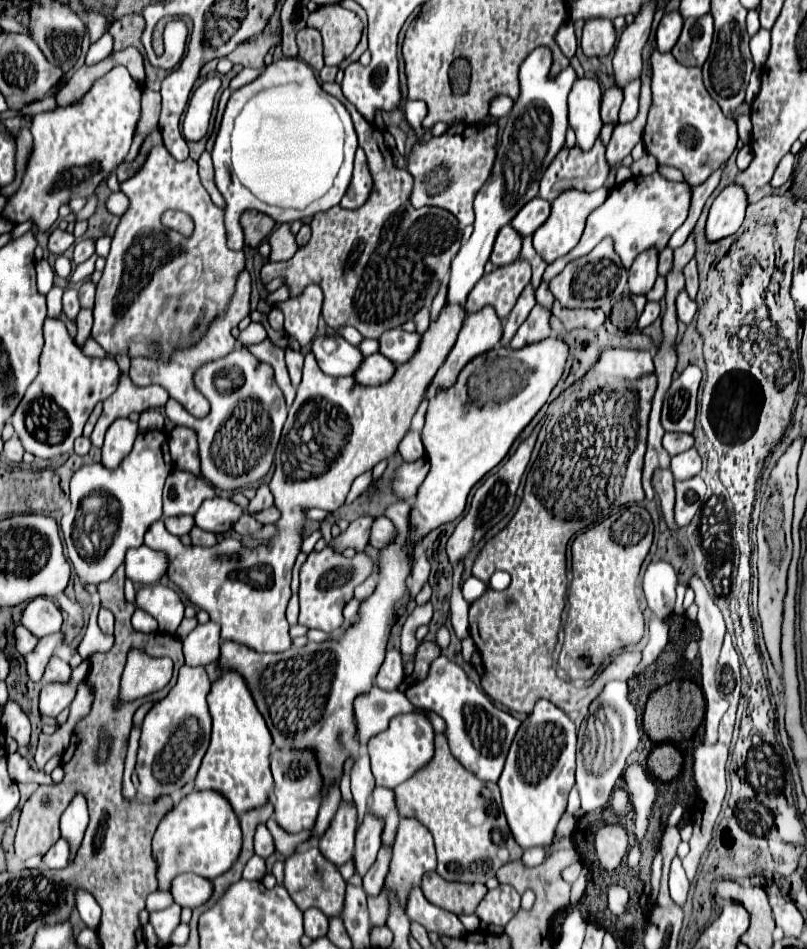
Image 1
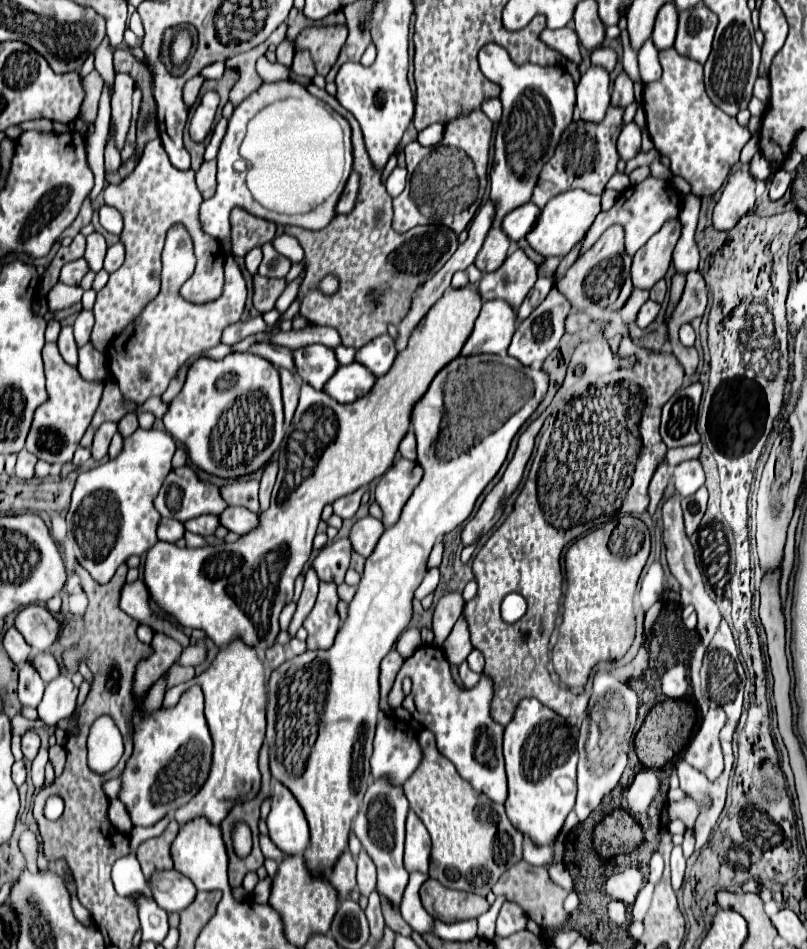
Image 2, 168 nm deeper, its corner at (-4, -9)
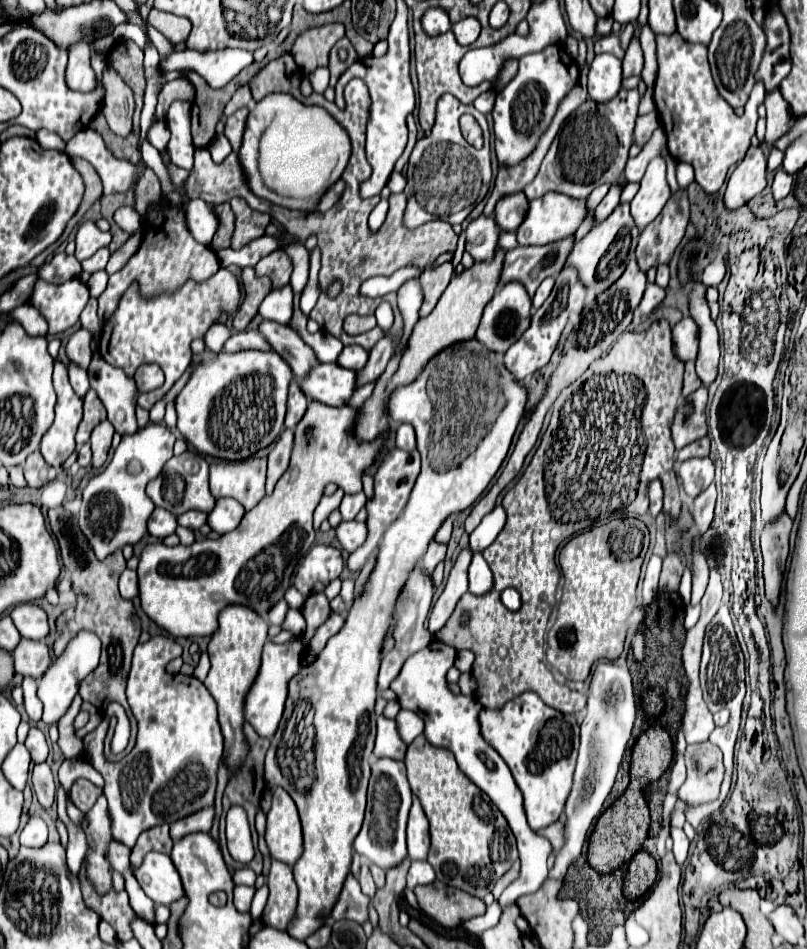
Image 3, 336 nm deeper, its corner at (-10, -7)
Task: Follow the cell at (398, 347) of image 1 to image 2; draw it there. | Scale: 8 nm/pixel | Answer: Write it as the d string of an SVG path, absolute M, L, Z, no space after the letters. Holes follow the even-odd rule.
M390 334L378 336L358 350L356 362L364 364L374 376L384 376L388 368L392 368L392 360L396 360L396 344Z

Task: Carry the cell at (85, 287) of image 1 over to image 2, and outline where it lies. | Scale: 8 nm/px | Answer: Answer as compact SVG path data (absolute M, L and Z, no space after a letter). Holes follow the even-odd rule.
M82 310L76 316L76 322L74 322L74 336L76 336L76 344L78 346L84 346L90 340L92 326L94 326L94 314L92 314L92 310Z

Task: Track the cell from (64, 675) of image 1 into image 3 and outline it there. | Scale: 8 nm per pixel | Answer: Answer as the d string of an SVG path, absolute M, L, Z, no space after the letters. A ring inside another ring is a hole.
M22 638L10 654L14 658L14 670L34 680L38 680L52 662L50 648L44 642L34 642L26 638Z

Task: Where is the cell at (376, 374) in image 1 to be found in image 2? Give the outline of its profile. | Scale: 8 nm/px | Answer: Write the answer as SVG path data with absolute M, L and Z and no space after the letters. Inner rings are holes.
M348 364L348 366L340 366L336 370L336 374L328 380L328 384L324 386L324 390L338 402L342 404L350 404L356 402L358 398L362 398L364 394L368 394L368 390L372 390L372 384L376 382L376 378L372 376L372 372L368 372L362 364Z

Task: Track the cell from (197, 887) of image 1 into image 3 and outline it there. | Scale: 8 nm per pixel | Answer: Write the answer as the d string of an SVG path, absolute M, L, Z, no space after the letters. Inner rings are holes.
M150 852L144 856L142 864L134 868L134 876L146 896L156 904L170 904L184 896L180 876L166 854Z

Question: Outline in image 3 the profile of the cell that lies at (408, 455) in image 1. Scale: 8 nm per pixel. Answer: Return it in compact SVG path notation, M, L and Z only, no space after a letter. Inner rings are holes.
M400 424L396 430L396 446L402 450L414 450L416 448L416 436L414 428L410 424Z

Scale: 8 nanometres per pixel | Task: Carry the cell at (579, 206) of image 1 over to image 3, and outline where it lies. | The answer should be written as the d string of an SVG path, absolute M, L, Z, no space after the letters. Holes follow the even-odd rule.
M558 192L542 194L542 198L534 198L534 200L528 202L526 218L524 218L522 226L518 226L518 230L516 230L518 244L522 244L522 246L528 246L528 244L542 246L542 244L562 240L562 238L566 238L566 236L570 236L578 230L578 226L584 220L586 214L588 214L588 210L584 208L582 200L574 200L574 198L558 194Z

